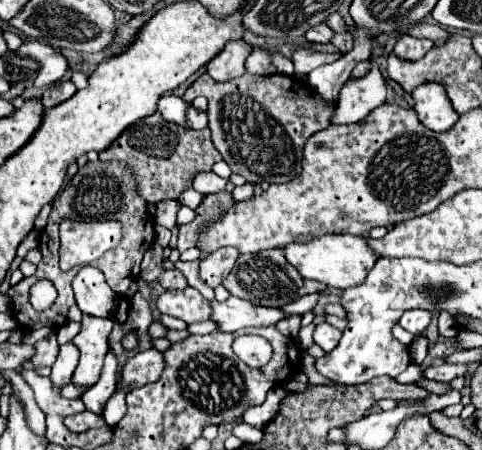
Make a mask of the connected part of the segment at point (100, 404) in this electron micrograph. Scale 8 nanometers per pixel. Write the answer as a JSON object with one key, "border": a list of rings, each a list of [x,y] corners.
{"border":[[[109,353],[105,357],[105,365],[103,365],[103,373],[101,373],[101,379],[89,389],[83,393],[83,403],[89,411],[95,411],[95,413],[101,413],[105,409],[105,403],[107,399],[113,395],[113,391],[117,389],[117,381],[115,381],[115,371],[117,371],[117,359],[113,353]]]}

